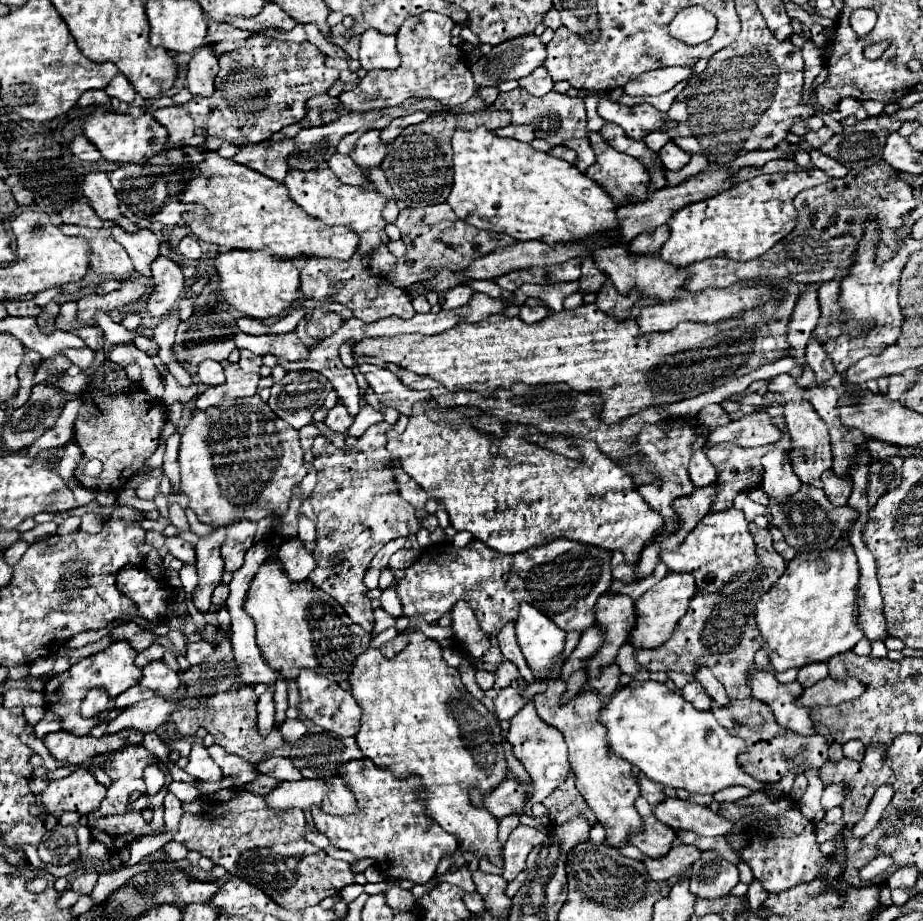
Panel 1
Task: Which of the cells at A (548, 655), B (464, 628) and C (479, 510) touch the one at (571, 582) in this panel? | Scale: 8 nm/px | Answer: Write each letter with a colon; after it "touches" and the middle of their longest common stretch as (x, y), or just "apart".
A: touches (541, 611)
B: touches (474, 614)
C: touches (541, 545)

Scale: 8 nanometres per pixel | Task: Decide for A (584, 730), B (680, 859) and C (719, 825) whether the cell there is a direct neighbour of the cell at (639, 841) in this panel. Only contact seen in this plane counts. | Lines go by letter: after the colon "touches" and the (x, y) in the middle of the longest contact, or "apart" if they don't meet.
A: touches (641, 817)
B: touches (659, 856)
C: touches (662, 822)

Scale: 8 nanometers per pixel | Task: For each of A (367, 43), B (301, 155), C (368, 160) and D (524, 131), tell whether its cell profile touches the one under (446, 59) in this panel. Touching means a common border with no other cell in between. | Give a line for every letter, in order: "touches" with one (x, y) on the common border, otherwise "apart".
A: touches (398, 54)
B: touches (361, 111)
C: apart
D: apart

